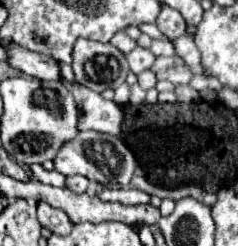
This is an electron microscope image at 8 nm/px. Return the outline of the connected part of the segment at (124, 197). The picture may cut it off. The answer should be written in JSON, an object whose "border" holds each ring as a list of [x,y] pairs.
{"border":[[[104,188],[98,194],[100,200],[110,200],[110,202],[120,202],[120,204],[128,204],[128,206],[138,206],[138,204],[148,204],[150,196],[142,190],[134,190],[134,188]]]}

